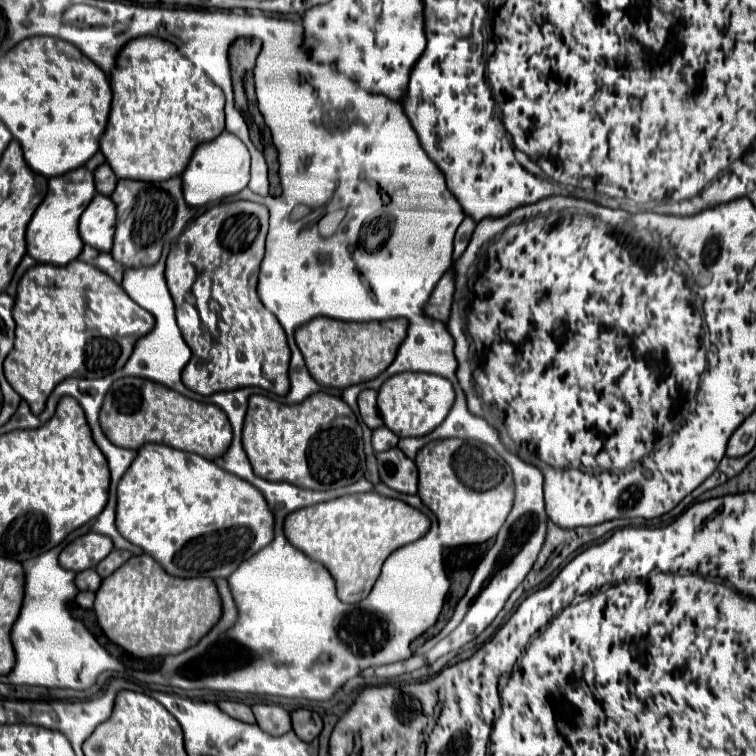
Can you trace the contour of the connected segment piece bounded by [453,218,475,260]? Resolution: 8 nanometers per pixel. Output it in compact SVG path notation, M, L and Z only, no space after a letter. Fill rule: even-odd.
M465 218L465 220L461 222L461 226L457 228L457 234L455 234L455 250L453 250L453 260L457 260L457 258L465 252L467 244L469 244L469 240L471 240L473 230L475 230L475 222L473 222L471 218Z

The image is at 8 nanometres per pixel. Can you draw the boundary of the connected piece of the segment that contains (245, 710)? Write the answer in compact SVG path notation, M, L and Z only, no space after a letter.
M223 700L223 702L217 702L219 708L223 708L223 712L231 714L233 718L241 720L241 722L249 722L249 724L255 724L255 716L251 712L251 708L243 702L231 702L231 700Z

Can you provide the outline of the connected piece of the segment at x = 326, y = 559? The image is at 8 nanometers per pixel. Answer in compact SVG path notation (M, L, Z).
M377 492L351 494L297 510L285 520L287 540L311 560L321 562L337 582L341 602L357 604L369 596L391 552L427 534L431 520L417 508Z

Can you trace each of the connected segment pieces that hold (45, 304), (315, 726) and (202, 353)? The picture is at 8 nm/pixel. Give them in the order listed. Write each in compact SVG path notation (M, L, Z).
M73 260L67 266L37 264L29 268L17 288L13 318L17 322L15 348L7 356L3 368L9 384L23 400L29 402L33 414L43 412L49 394L65 378L103 378L113 370L123 368L135 348L135 342L151 332L155 324L153 314L135 304L127 292L111 280L111 276L81 260Z
M295 710L291 712L291 722L293 722L293 730L299 738L303 738L305 742L313 742L321 730L323 730L323 724L321 724L321 716L313 710Z
M235 200L221 202L195 218L177 238L167 256L167 286L175 302L177 324L193 358L183 370L183 384L203 396L215 392L259 386L263 390L285 396L289 392L289 346L279 320L263 306L257 294L257 278L265 256L265 236L269 228L269 210L255 202Z

